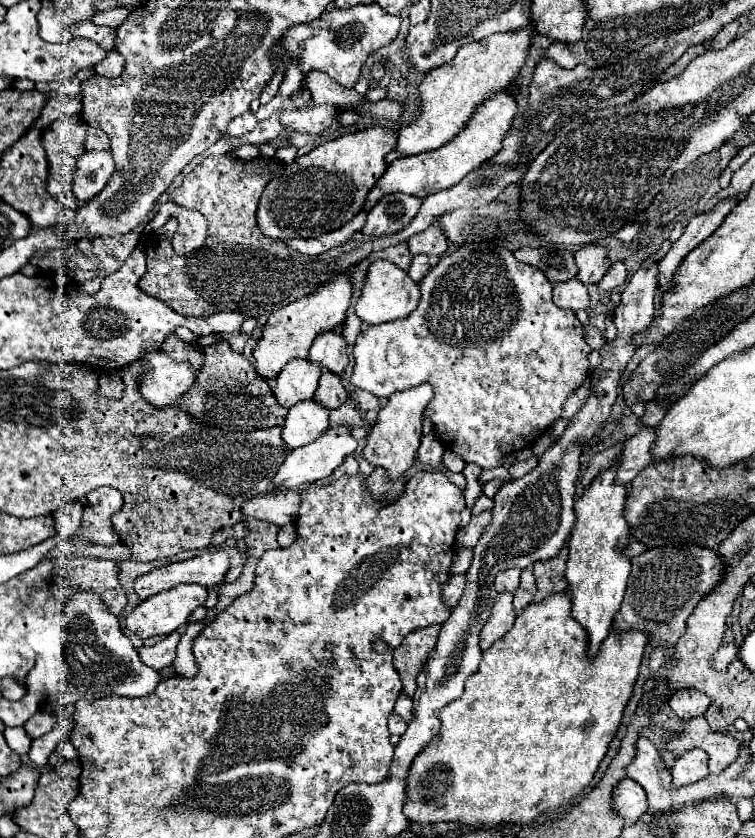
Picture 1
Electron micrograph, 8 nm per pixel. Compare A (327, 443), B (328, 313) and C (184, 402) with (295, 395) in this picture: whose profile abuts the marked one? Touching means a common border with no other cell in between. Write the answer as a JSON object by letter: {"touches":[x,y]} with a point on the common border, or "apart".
{"A":"apart","B":{"touches":[289,361]},"C":{"touches":[278,403]}}

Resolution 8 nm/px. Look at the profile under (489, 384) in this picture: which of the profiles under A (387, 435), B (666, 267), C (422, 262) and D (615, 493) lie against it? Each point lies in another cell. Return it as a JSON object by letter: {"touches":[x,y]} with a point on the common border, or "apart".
{"A":{"touches":[414,386]},"B":"apart","C":{"touches":[414,280]},"D":"apart"}

